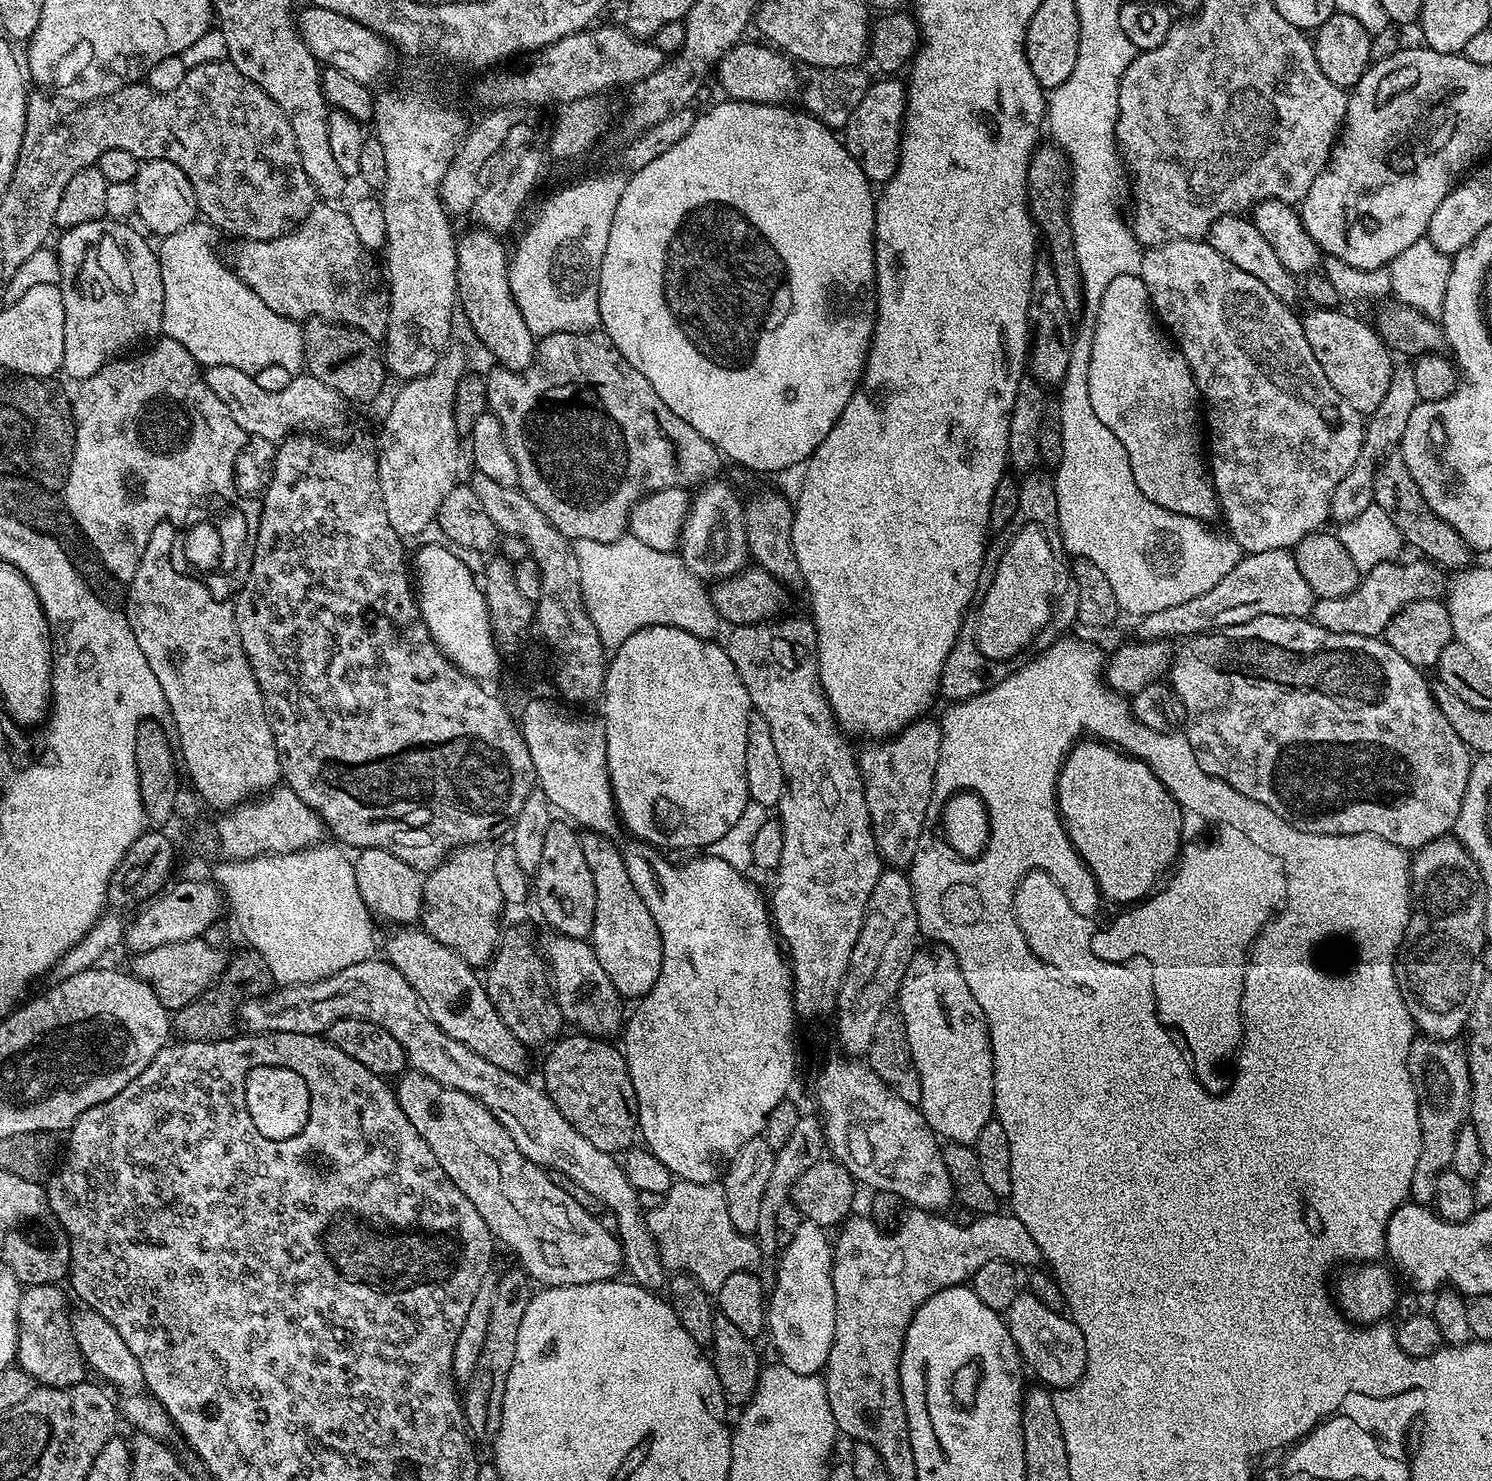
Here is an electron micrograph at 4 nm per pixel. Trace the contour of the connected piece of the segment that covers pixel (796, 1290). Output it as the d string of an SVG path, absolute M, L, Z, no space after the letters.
M803 1222L794 1232L793 1240L782 1248L776 1268L776 1285L771 1285L766 1300L766 1332L772 1335L772 1344L776 1347L779 1363L784 1364L794 1374L815 1376L823 1373L828 1366L830 1346L834 1342L834 1282L832 1281L832 1254L829 1241L820 1240L821 1229L815 1224Z

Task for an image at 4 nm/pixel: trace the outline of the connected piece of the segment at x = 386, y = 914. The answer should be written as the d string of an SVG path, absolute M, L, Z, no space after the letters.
M365 848L357 856L360 857L354 860L354 878L358 882L358 894L362 894L362 902L366 902L373 917L377 921L389 920L392 926L415 925L420 918L424 893L421 873L386 850Z

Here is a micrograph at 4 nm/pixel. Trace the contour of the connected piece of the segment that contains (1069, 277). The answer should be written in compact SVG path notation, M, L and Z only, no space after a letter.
M1055 143L1037 147L1028 167L1028 208L1032 211L1032 222L1036 225L1042 242L1048 246L1047 255L1054 266L1058 286L1062 290L1062 302L1066 302L1069 316L1076 318L1084 310L1084 283L1074 250L1074 234L1068 217L1068 202L1072 198L1072 164L1064 149Z

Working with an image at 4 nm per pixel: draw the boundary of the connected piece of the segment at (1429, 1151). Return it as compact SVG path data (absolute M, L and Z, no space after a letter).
M1417 1035L1410 1046L1410 1074L1420 1103L1422 1150L1412 1179L1411 1199L1417 1204L1431 1205L1436 1198L1436 1177L1451 1169L1454 1142L1465 1127L1472 1110L1472 1075L1468 1069L1468 1054L1456 1040L1433 1040Z

